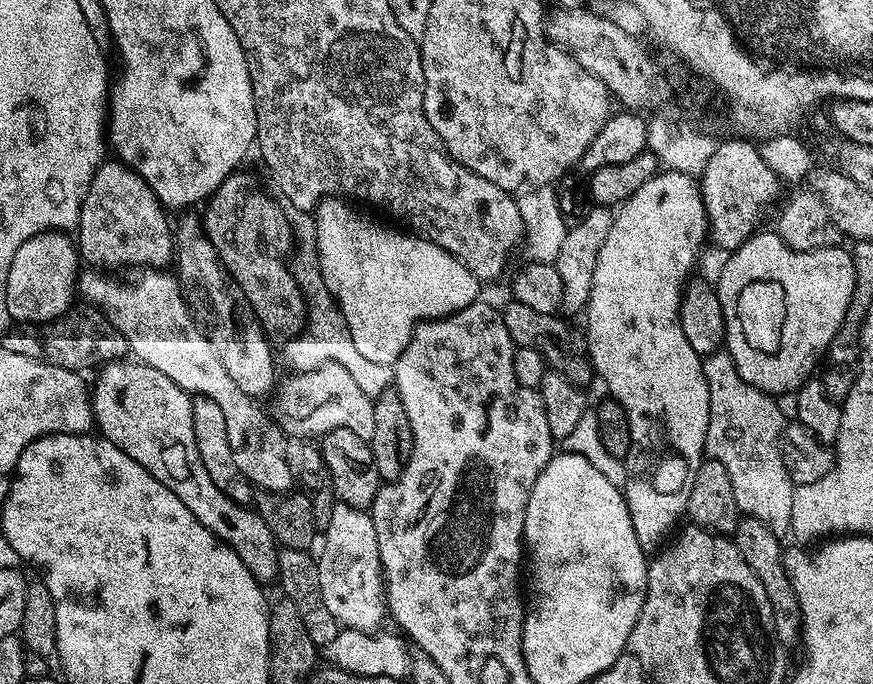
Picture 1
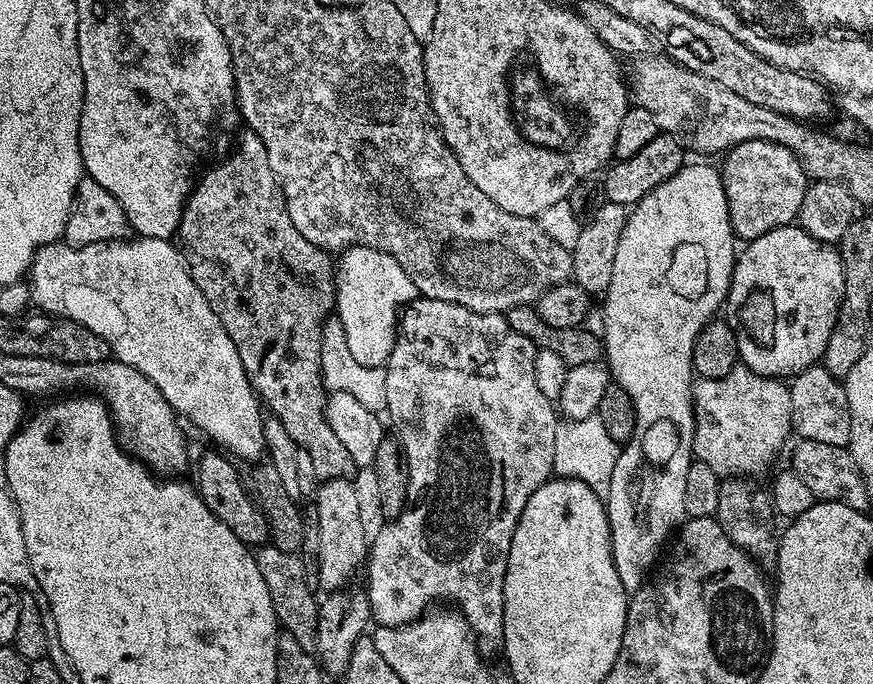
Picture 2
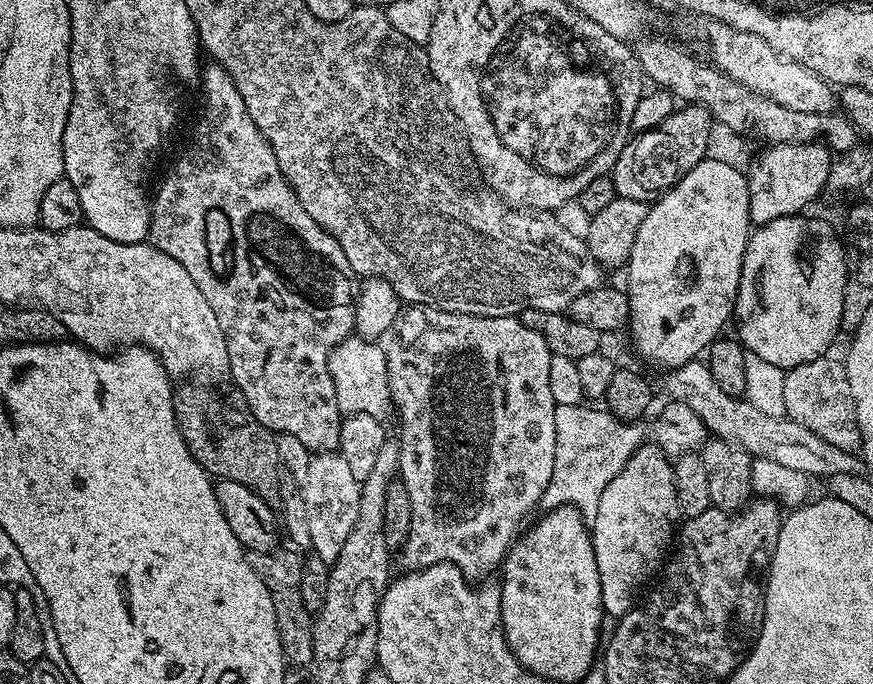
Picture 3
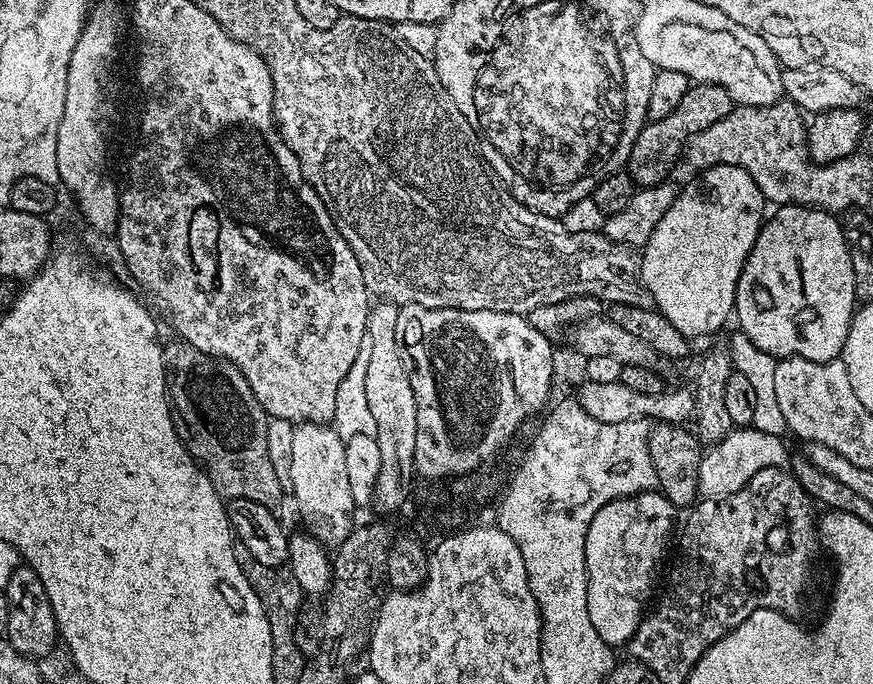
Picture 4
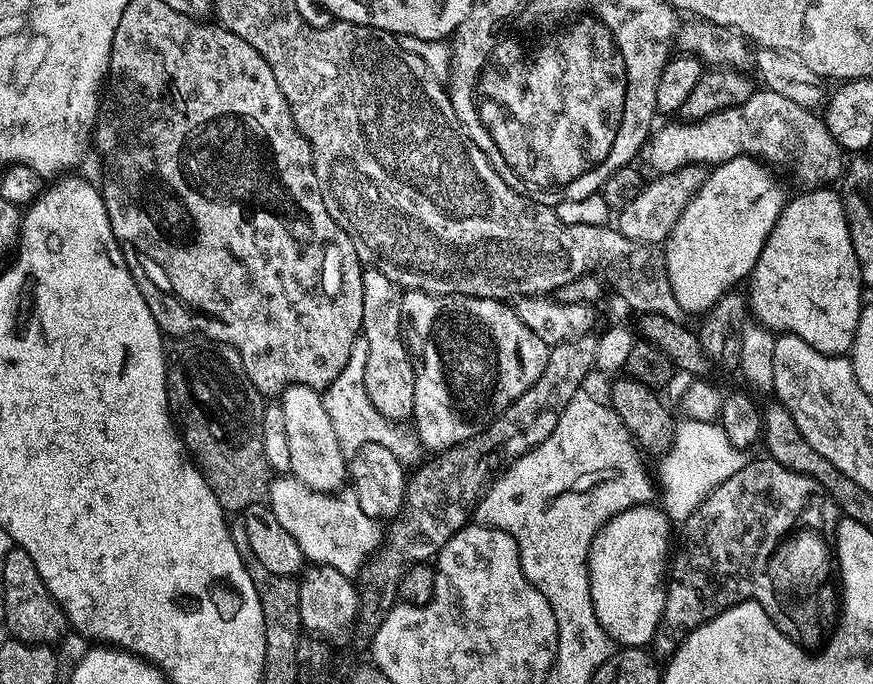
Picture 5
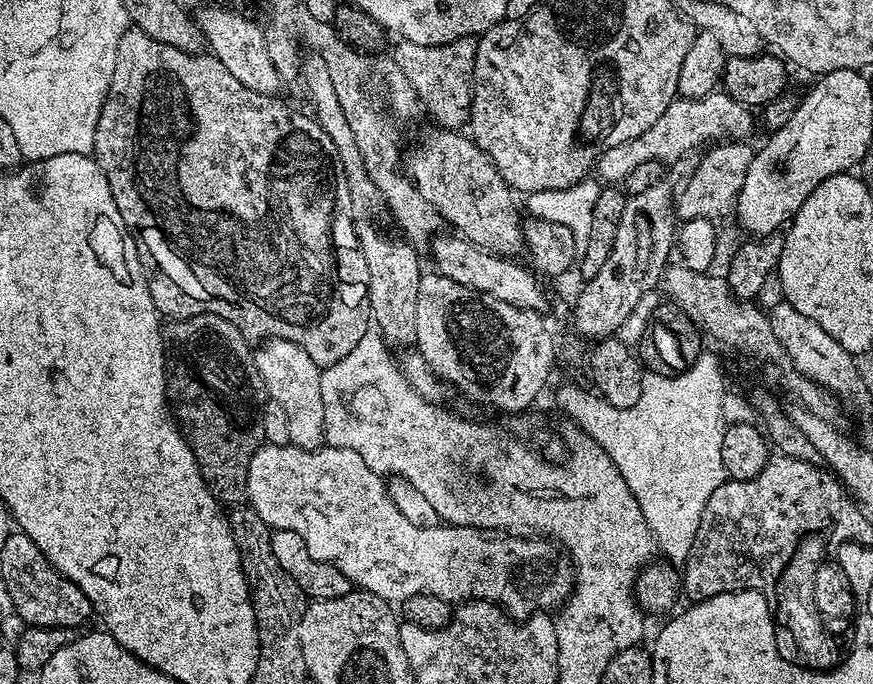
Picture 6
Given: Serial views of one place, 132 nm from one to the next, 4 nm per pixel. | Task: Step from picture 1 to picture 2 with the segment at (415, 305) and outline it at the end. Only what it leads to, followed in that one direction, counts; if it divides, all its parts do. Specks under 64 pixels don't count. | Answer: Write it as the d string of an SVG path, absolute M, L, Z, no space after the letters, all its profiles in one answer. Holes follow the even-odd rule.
M353 244L351 248L343 249L339 253L335 265L336 307L334 312L342 322L342 330L346 330L346 346L350 346L350 354L354 354L355 360L362 362L362 366L384 368L394 350L401 311L417 299L418 293L414 282L410 278L410 274L406 274L406 270L400 265L398 258L365 244Z

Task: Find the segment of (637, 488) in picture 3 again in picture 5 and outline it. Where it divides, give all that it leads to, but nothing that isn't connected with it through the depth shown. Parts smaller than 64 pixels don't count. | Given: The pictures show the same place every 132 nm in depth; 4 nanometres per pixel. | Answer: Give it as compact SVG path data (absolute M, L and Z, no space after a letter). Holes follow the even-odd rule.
M651 503L638 504L635 508L628 508L622 514L618 514L613 520L607 521L603 526L604 529L600 533L592 536L592 550L588 555L588 573L590 574L590 598L594 602L594 614L598 614L598 622L602 626L602 630L606 630L606 634L617 645L625 648L644 648L656 636L656 631L662 628L664 618L664 603L668 597L668 589L666 587L666 573L670 568L670 548L668 552L668 527L670 521L665 515L663 507L655 506L652 508Z

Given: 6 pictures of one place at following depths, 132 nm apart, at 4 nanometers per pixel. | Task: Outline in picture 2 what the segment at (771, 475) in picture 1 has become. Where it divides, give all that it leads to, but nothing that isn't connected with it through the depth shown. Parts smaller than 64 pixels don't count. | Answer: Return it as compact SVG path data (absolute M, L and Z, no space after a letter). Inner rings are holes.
M742 363L733 366L725 377L697 379L692 386L692 404L696 407L692 455L706 462L710 470L723 473L725 477L756 478L759 472L766 471L775 462L780 447L787 442L792 432L789 385L775 376L758 374Z

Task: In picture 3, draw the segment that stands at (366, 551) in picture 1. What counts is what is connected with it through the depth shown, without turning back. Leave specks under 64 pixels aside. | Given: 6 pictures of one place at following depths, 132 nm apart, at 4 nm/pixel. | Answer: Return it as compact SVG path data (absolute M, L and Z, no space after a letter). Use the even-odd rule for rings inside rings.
M339 451L322 452L311 457L302 491L306 502L306 519L310 525L311 551L316 552L324 566L331 566L338 554L342 554L342 546L358 518L360 481L354 478L346 458L342 458Z

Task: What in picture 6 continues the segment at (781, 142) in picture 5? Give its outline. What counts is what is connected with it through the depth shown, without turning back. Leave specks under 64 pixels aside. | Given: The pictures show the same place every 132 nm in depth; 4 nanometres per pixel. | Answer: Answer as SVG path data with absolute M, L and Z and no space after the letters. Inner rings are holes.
M717 90L708 96L685 100L677 98L666 106L666 114L638 138L622 142L613 148L607 148L595 161L594 172L601 181L616 186L624 181L636 166L642 166L647 160L675 162L684 156L692 156L695 148L715 145L717 142L740 142L752 132L753 113L744 105L734 102L724 91Z

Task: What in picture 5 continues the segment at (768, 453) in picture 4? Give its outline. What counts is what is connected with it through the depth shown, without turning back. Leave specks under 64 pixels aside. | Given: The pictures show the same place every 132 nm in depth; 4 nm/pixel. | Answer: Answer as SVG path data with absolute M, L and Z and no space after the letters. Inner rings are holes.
M689 418L682 419L680 425L675 425L667 445L668 453L660 464L660 484L658 480L658 500L669 521L683 522L711 494L714 489L730 474L739 470L745 463L746 456L727 441L719 423L700 422Z

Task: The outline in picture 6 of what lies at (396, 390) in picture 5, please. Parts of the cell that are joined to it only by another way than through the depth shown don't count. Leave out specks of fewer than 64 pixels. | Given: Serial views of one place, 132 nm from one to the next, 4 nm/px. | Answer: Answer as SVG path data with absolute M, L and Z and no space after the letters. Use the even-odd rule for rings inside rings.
M361 223L356 230L360 239L360 249L366 258L368 271L367 311L374 321L375 331L380 333L384 343L415 345L416 311L418 310L418 282L422 275L420 260L411 243L395 244L384 232L379 232L372 224Z

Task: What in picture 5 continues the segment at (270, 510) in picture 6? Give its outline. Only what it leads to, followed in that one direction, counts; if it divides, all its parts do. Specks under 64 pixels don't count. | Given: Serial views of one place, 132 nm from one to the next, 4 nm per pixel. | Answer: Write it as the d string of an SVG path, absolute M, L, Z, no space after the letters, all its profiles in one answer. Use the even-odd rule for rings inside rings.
M280 474L268 485L266 503L274 518L282 522L282 530L286 530L286 534L298 542L305 561L312 563L313 560L316 563L313 565L333 568L343 576L356 578L377 555L382 544L382 528L377 521L362 514L362 506L358 506L355 491L344 491L319 492L301 484L291 474Z

